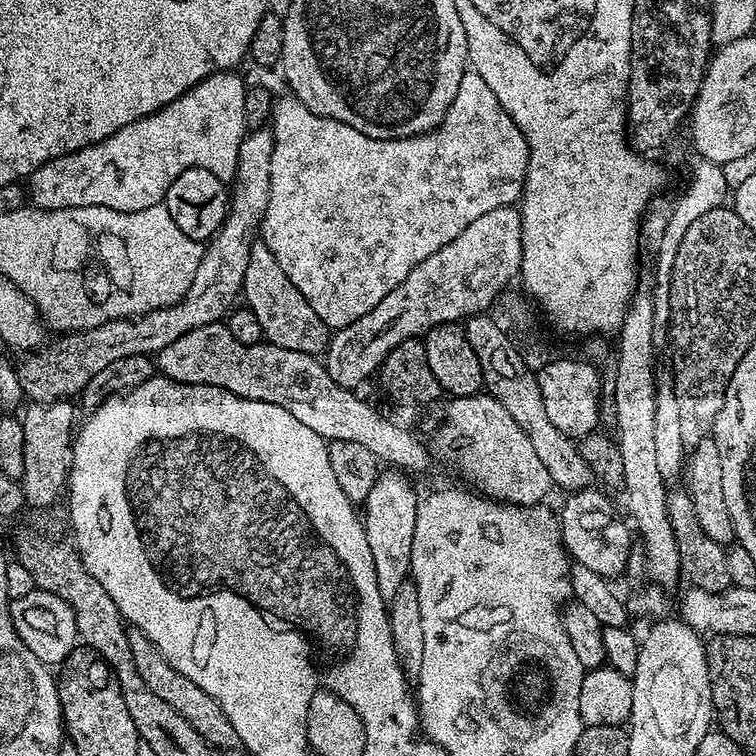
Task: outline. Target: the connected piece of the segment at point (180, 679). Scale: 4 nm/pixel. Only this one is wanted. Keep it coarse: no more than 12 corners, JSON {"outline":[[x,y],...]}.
{"outline":[[129,627],[134,667],[213,749],[237,747],[222,706]]}

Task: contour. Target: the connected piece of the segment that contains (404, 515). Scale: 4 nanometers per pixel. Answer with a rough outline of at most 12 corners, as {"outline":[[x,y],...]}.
{"outline":[[381,471],[362,505],[378,594],[412,571],[418,495]]}

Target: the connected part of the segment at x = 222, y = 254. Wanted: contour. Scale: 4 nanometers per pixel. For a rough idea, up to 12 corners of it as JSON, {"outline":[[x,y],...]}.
{"outline":[[271,127],[238,146],[230,207],[176,304],[67,334],[19,361],[25,397],[79,397],[237,307],[270,206]]}

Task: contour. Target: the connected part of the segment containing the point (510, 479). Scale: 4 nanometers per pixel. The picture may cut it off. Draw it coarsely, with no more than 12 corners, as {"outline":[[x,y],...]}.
{"outline":[[453,396],[431,455],[525,510],[554,488],[502,402]]}

